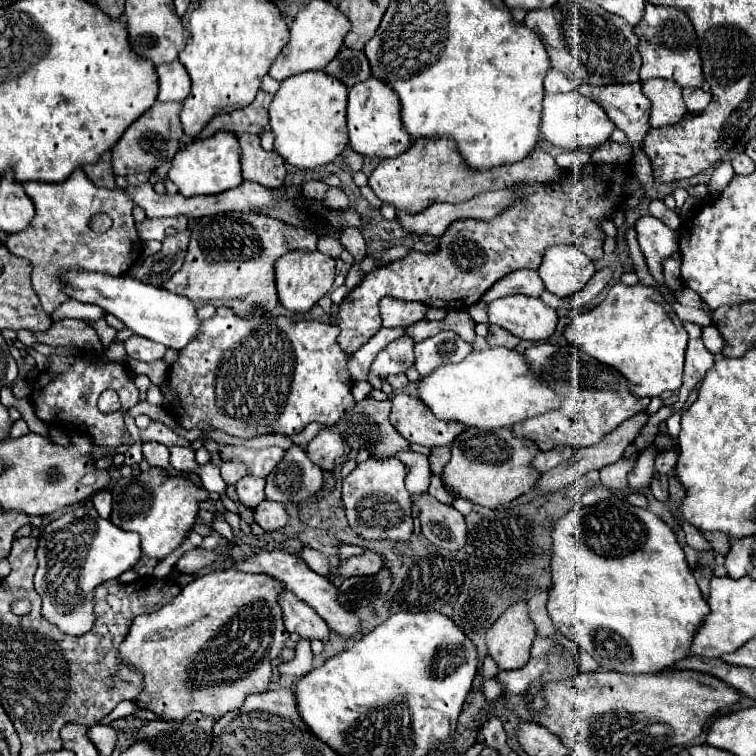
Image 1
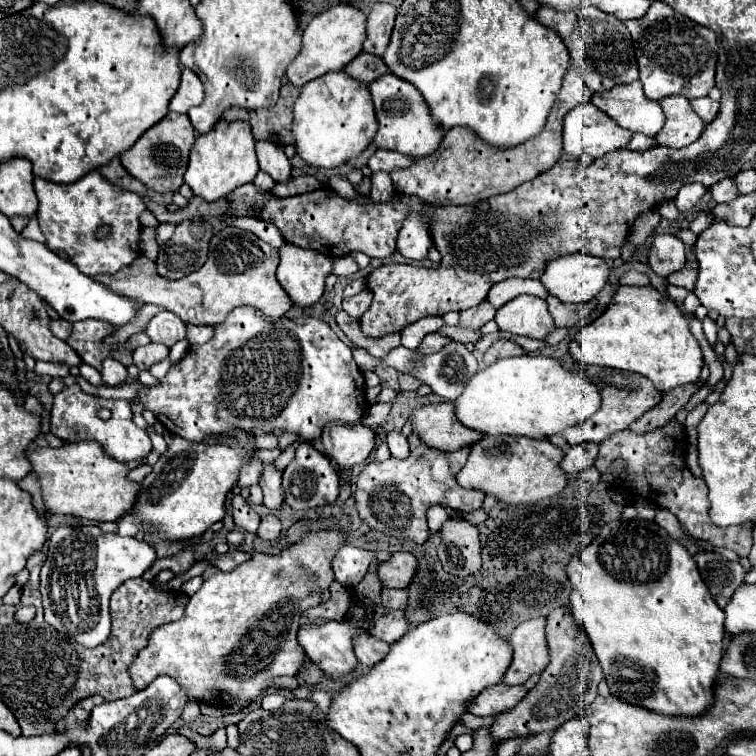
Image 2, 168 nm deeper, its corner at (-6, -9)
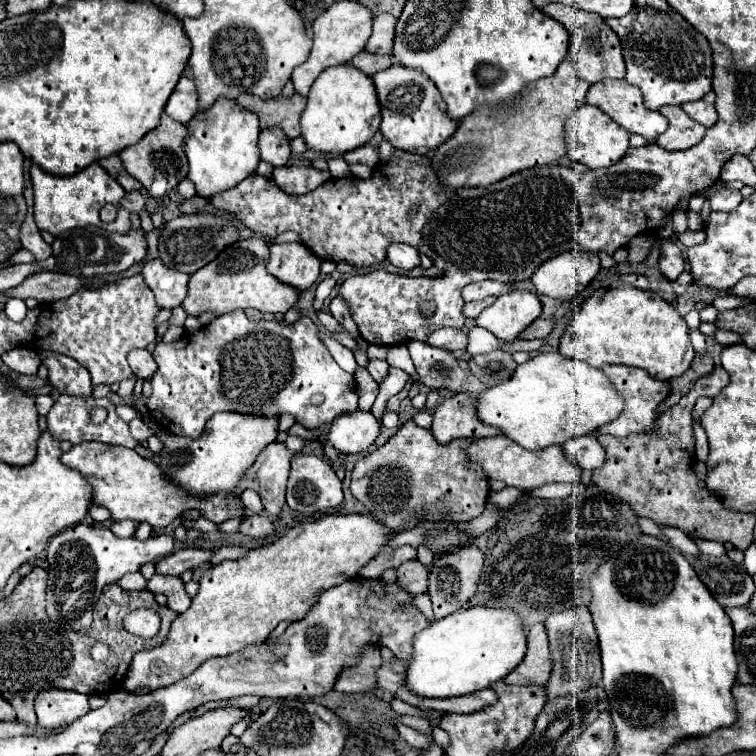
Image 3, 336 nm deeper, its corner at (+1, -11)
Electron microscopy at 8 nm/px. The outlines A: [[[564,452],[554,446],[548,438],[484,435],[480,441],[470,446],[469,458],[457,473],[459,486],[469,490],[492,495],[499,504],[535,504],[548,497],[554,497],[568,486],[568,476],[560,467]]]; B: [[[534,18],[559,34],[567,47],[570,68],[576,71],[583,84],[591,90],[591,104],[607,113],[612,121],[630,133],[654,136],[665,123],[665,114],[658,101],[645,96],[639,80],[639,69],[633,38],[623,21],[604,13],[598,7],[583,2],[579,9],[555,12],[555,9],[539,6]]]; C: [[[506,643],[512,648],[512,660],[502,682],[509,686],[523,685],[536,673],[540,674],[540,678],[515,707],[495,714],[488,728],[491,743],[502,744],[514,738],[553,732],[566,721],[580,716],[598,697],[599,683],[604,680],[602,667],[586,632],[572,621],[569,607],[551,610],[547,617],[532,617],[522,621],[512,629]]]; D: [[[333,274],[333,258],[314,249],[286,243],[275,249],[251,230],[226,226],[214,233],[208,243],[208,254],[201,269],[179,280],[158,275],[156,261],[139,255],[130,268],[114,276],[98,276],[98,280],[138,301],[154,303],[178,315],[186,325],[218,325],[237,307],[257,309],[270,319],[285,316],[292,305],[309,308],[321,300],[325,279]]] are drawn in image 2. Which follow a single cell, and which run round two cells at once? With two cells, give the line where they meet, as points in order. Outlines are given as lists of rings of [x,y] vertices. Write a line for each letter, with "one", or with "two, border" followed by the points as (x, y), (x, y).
A: one
B: two, border (638, 80), (617, 84), (612, 88), (592, 93)
C: two, border (546, 617), (544, 633), (548, 660), (540, 673)
D: two, border (279, 250), (279, 261), (275, 270), (275, 277), (293, 304)

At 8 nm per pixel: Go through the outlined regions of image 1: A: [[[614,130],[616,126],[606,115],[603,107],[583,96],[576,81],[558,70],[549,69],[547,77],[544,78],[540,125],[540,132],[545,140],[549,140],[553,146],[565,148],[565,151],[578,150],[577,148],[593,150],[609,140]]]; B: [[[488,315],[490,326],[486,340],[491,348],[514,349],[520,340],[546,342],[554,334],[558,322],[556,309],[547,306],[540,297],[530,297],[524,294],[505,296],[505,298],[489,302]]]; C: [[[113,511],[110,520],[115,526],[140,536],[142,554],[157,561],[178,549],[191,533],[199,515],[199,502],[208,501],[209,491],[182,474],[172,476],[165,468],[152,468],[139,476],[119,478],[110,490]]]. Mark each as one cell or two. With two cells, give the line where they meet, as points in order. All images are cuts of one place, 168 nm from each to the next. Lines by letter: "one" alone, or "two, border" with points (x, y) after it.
A: two, border (577, 89), (566, 92), (544, 93)
B: two, border (490, 324), (494, 323), (503, 327), (520, 339)
C: one

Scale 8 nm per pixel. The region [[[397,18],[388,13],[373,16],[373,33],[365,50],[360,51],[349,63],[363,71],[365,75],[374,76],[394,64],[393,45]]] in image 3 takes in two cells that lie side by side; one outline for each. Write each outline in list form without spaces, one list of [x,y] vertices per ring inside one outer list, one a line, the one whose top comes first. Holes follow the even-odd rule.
[[[388,13],[373,16],[373,33],[365,50],[379,55],[393,56],[397,18]]]
[[[362,50],[349,63],[359,71],[363,71],[365,75],[374,76],[379,71],[390,68],[394,60],[391,55],[379,55]]]

